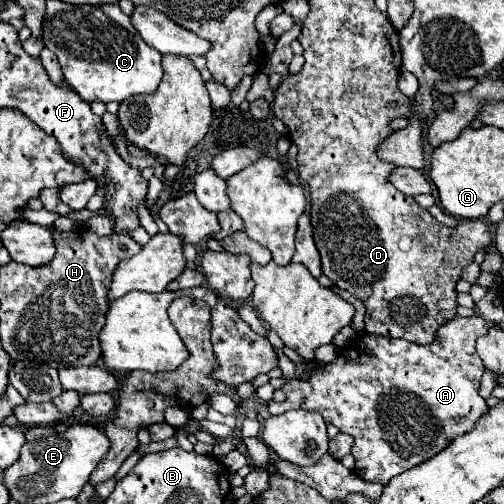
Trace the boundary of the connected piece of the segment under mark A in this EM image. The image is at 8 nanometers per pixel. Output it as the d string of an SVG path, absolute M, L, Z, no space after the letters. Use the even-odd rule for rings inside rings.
M456 316L454 320L444 324L444 328L440 328L436 340L428 346L386 336L360 334L354 344L342 350L334 362L324 366L324 370L312 370L310 378L306 378L304 382L288 380L286 384L282 384L286 400L270 400L268 412L282 414L292 408L302 408L322 414L326 424L334 424L340 432L354 436L354 474L364 482L378 482L386 486L394 476L442 452L456 436L472 430L476 420L488 412L484 398L478 394L480 372L484 372L484 364L476 354L476 340L484 336L488 328L490 324L482 316Z

